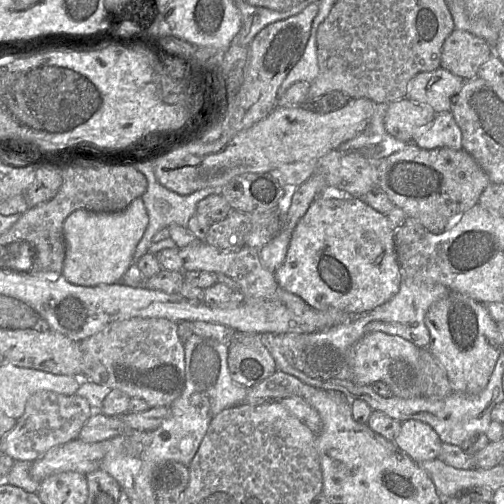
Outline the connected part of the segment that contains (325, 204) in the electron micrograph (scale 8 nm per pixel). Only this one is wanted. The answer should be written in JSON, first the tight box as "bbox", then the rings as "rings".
{"bbox":[274,196,402,315],"rings":[[[318,196],[292,230],[283,262],[274,270],[279,287],[303,299],[310,307],[335,308],[361,315],[389,301],[400,289],[402,271],[398,263],[395,229],[386,215],[374,209],[361,197]]]}

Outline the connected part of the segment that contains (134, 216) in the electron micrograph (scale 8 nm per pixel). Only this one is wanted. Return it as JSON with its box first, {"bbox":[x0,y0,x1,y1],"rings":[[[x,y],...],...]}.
{"bbox":[62,198,148,286],"rings":[[[141,198],[117,212],[73,211],[63,223],[65,258],[62,275],[72,284],[97,286],[117,283],[133,262],[133,254],[148,225]]]}

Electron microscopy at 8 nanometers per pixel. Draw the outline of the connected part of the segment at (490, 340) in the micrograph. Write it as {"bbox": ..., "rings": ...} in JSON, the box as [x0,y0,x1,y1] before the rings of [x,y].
{"bbox":[425,292,502,395],"rings":[[[457,292],[433,303],[425,315],[430,334],[427,347],[446,372],[453,392],[476,395],[484,390],[502,353],[497,323],[483,303]]]}

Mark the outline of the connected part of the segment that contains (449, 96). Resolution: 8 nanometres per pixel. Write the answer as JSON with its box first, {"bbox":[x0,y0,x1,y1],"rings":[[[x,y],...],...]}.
{"bbox":[405,67,464,114],"rings":[[[439,67],[416,74],[408,83],[405,97],[429,105],[436,114],[451,110],[464,79]]]}

